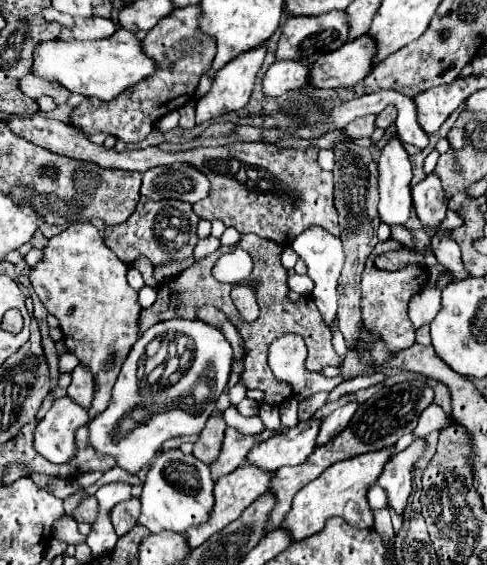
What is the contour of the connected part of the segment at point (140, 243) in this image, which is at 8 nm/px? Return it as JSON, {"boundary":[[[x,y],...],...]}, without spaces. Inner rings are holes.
{"boundary":[[[141,197],[137,209],[125,223],[105,229],[103,241],[127,267],[131,267],[137,257],[147,257],[153,263],[153,267],[161,267],[171,261],[193,257],[193,249],[197,243],[197,221],[199,217],[191,211],[189,203],[151,201]]]}

